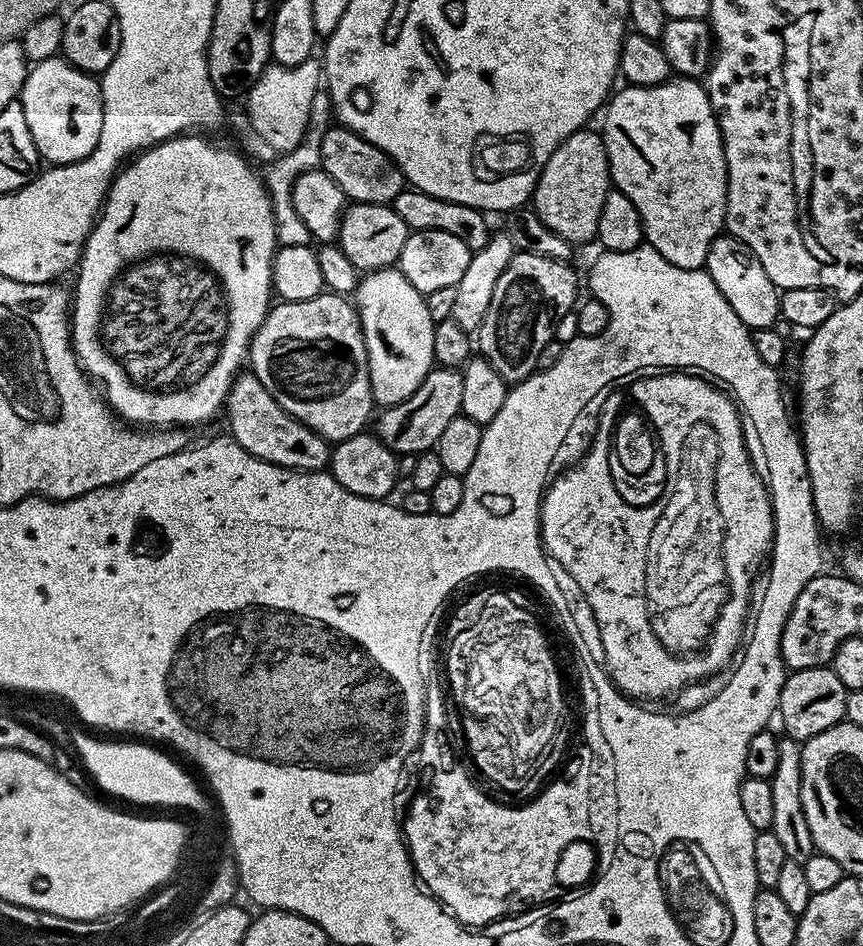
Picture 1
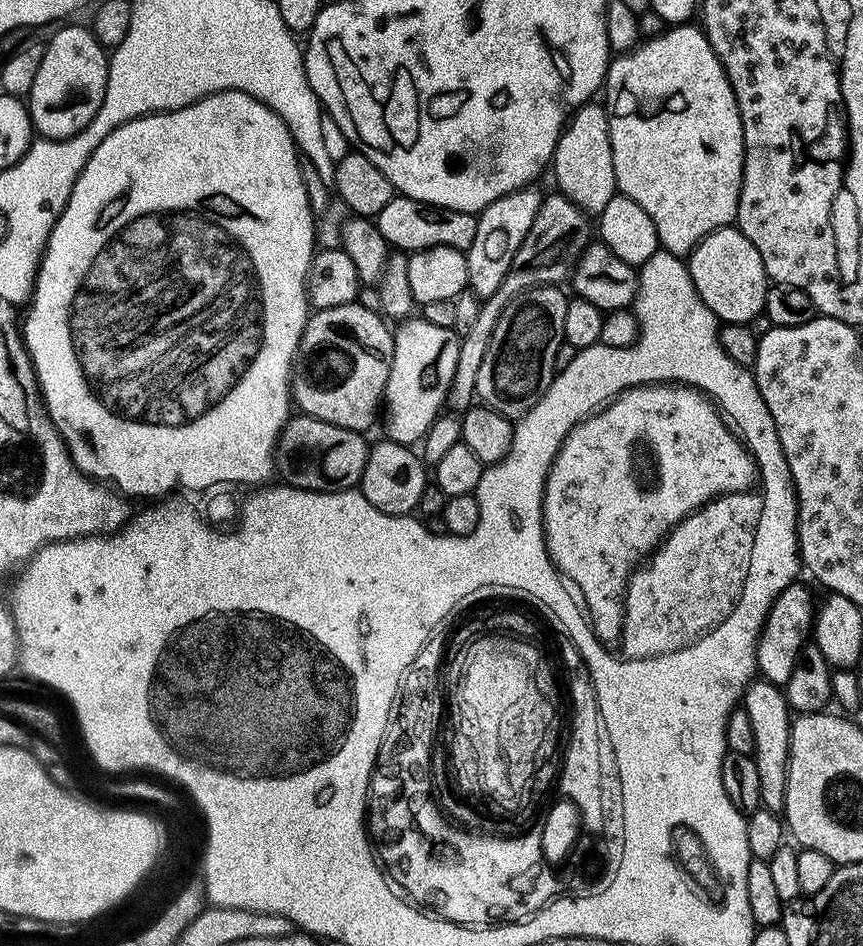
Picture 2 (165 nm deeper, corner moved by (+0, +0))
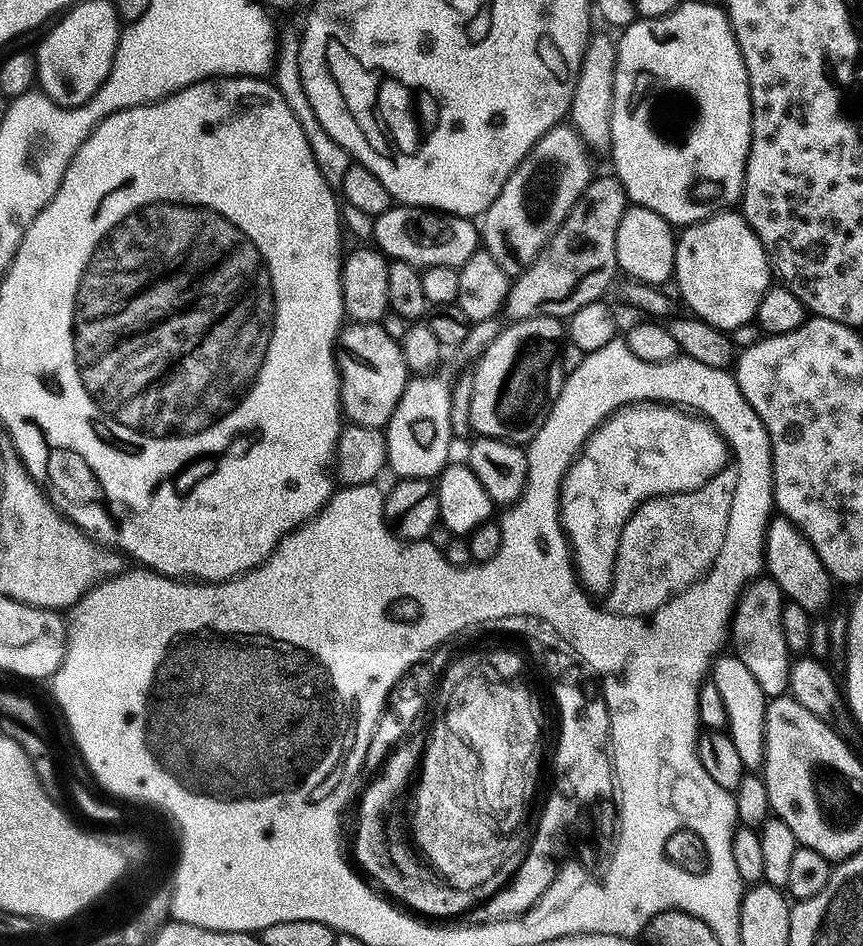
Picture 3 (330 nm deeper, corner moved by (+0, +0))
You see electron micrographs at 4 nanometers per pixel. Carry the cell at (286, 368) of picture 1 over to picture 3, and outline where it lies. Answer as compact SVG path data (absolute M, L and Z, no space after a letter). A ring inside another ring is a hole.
M349 323L340 330L336 366L340 370L340 402L343 415L351 423L371 428L383 429L388 425L394 414L394 406L398 406L398 398L402 398L410 379L397 340L390 338L379 323Z

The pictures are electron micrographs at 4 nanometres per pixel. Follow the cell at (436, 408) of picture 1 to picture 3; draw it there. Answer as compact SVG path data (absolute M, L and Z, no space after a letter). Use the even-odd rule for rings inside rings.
M597 175L588 184L588 189L576 208L562 222L544 249L535 260L523 269L520 277L511 281L508 291L506 312L512 315L513 321L525 320L531 316L554 316L569 318L582 306L605 299L604 291L612 284L612 279L618 276L616 267L616 239L618 238L618 222L622 222L622 214L630 207L627 192L615 175Z

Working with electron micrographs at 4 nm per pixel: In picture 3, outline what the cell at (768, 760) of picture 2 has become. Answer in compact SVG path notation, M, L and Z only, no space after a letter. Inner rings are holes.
M721 654L710 665L710 682L718 686L722 702L726 706L728 737L742 757L745 769L760 770L764 766L764 727L769 697L765 696L762 686L750 675L748 667L735 654Z

